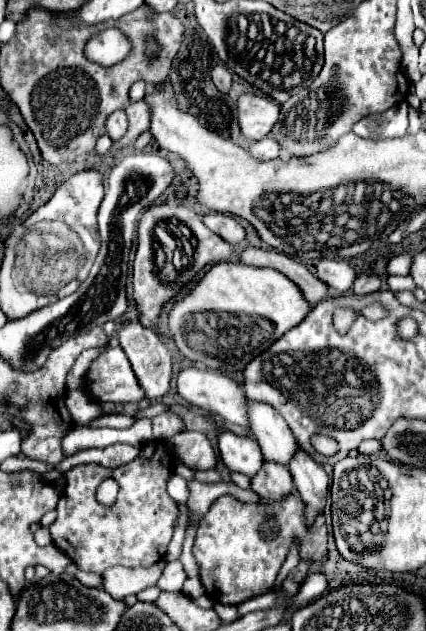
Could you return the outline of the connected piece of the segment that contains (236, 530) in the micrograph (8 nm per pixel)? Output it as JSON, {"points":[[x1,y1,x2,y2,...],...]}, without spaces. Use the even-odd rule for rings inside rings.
{"points":[[222,495,202,517,194,557,202,571,202,585,210,599,222,605,238,605,274,587,278,571,288,555,290,543,298,539,301,561,327,559,327,528,324,517,317,517,309,530,304,518,304,503,258,503,248,505,232,495]]}

